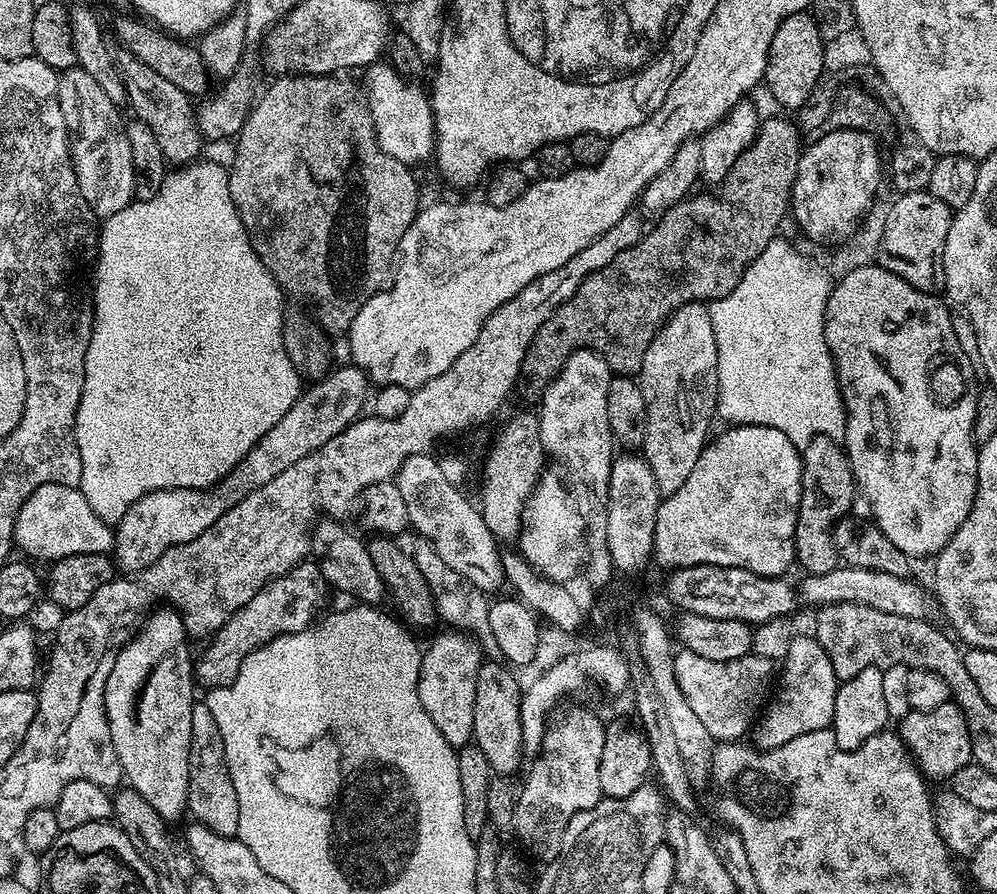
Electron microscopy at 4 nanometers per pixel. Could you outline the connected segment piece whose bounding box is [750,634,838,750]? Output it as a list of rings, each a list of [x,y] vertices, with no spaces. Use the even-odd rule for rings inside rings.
[[[793,635],[790,650],[782,661],[782,668],[784,673],[780,672],[778,676],[781,684],[776,692],[776,701],[763,709],[758,723],[750,732],[751,743],[764,750],[786,746],[786,742],[799,738],[801,734],[831,728],[834,718],[838,681],[827,652],[816,640],[815,635]]]

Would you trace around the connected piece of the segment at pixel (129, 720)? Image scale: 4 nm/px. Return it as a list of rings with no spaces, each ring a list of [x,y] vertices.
[[[160,606],[155,609],[145,619],[142,630],[132,637],[131,642],[127,644],[116,655],[114,670],[110,670],[110,678],[106,678],[104,683],[104,709],[108,715],[108,725],[110,726],[110,738],[114,742],[114,750],[118,754],[118,762],[123,779],[127,785],[137,791],[158,812],[166,822],[176,820],[180,815],[185,815],[188,806],[188,783],[190,782],[190,722],[192,721],[192,711],[198,703],[196,696],[197,681],[194,679],[194,652],[188,649],[190,637],[188,631],[184,629],[184,618],[171,606]]]

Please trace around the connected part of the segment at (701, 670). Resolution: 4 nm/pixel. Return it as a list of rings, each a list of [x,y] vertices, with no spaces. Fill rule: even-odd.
[[[681,649],[674,662],[677,682],[709,734],[720,742],[734,742],[745,737],[765,703],[765,689],[774,680],[774,662],[752,653],[732,662],[713,662],[688,649]]]

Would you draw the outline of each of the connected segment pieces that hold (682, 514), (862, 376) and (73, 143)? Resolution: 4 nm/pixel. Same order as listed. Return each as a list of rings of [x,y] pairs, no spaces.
[[[737,424],[725,427],[725,432],[720,437],[709,439],[705,444],[698,462],[694,462],[694,470],[690,470],[690,478],[682,482],[679,490],[674,494],[663,497],[657,510],[656,533],[653,535],[654,560],[667,570],[689,568],[690,566],[702,566],[713,564],[714,566],[730,566],[731,568],[745,568],[759,576],[785,575],[784,571],[794,564],[795,554],[795,523],[798,522],[799,500],[802,498],[802,474],[803,462],[801,449],[782,430],[774,430],[774,426],[762,426],[761,424]]]
[[[860,262],[854,270],[833,283],[832,293],[828,296],[828,305],[824,311],[826,346],[832,351],[832,363],[836,366],[836,380],[840,383],[840,396],[844,399],[846,419],[842,444],[847,451],[849,466],[855,478],[855,487],[861,497],[864,495],[868,499],[868,508],[872,511],[871,519],[874,524],[880,528],[882,534],[886,534],[890,542],[898,546],[898,550],[902,550],[909,558],[915,558],[915,556],[932,558],[940,553],[948,545],[950,538],[958,530],[958,526],[966,522],[966,514],[970,514],[971,501],[976,496],[978,445],[972,441],[974,414],[970,406],[975,405],[978,395],[978,383],[976,384],[975,380],[977,369],[974,367],[973,357],[963,352],[962,346],[954,343],[954,326],[952,316],[948,312],[949,305],[936,296],[939,295],[910,286],[910,282],[898,278],[898,274],[886,270],[879,263]]]
[[[79,66],[67,68],[58,76],[58,102],[62,106],[62,118],[66,118],[68,131],[68,149],[72,152],[72,169],[78,178],[78,190],[82,190],[82,198],[92,208],[97,218],[107,218],[118,214],[127,204],[133,203],[136,195],[136,171],[134,158],[130,154],[130,142],[126,131],[126,120],[120,117],[121,109],[110,102],[106,90],[86,74]]]

